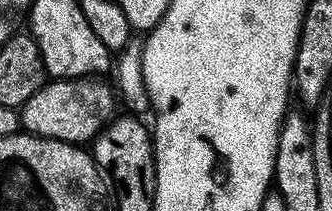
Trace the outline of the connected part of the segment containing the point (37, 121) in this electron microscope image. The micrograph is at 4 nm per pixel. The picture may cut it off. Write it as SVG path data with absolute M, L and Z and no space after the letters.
M76 76L74 80L50 79L39 91L31 94L31 98L27 98L25 105L19 109L19 115L21 118L21 128L28 132L29 135L62 140L68 144L81 146L86 142L92 141L94 136L99 135L105 129L106 124L113 119L118 108L119 100L115 95L114 85L110 81L108 84L105 78Z

